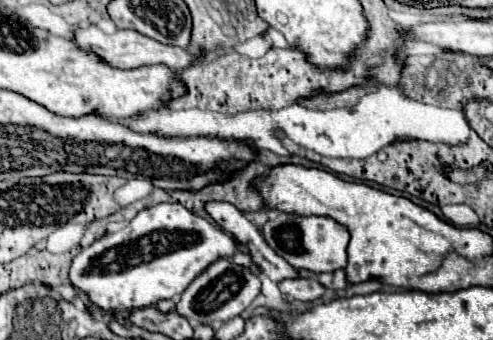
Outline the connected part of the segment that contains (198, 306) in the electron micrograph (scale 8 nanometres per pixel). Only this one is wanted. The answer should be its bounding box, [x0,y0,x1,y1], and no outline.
[176,260,260,324]

